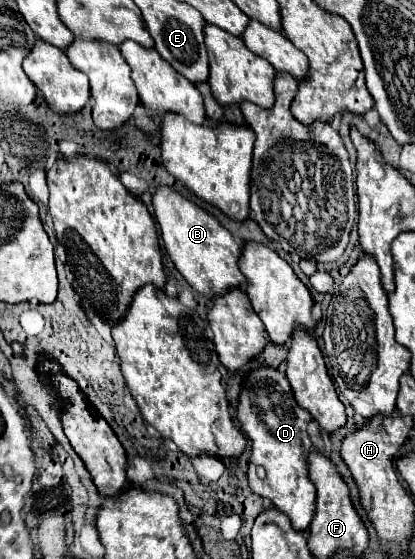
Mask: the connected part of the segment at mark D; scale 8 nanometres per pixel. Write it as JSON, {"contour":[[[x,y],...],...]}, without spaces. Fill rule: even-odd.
{"contour":[[[267,365],[249,371],[239,393],[237,419],[251,441],[247,473],[251,491],[271,499],[277,509],[285,511],[297,531],[307,529],[315,515],[315,485],[307,475],[307,455],[311,451],[307,423],[311,415],[293,399],[285,373]]]}

